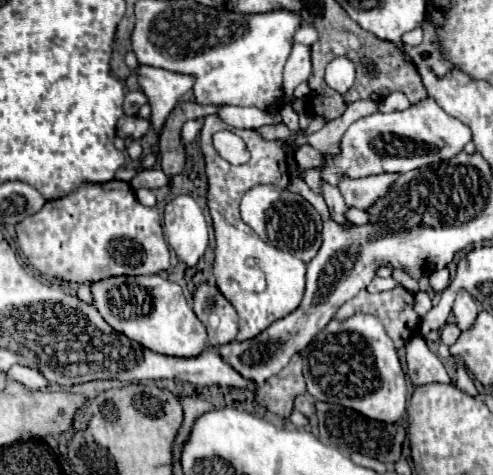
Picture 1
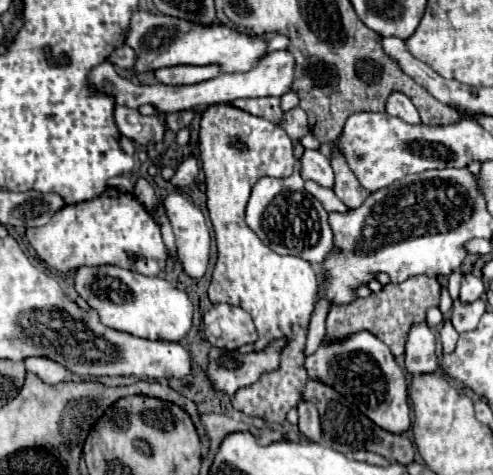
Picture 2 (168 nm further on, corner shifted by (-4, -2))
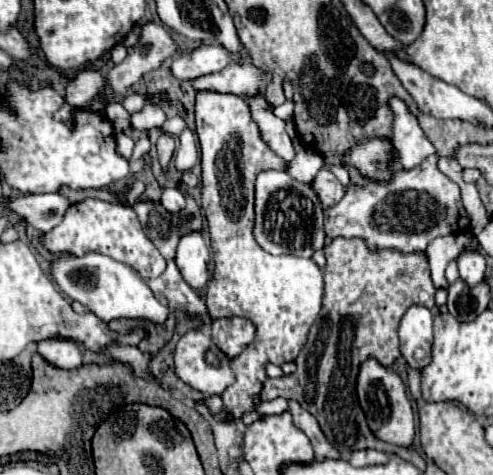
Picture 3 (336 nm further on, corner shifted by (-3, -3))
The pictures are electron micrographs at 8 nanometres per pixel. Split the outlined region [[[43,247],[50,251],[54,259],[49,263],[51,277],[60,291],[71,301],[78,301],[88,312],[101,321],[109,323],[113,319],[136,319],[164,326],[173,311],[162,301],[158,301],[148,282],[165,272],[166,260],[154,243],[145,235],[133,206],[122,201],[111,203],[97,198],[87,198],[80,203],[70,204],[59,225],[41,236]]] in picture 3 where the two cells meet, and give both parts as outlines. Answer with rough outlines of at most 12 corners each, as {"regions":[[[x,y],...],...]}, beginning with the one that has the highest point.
{"regions":[[[87,198],[41,236],[54,257],[100,253],[146,282],[166,260],[133,206]],[[94,252],[54,257],[67,299],[105,323],[173,313],[134,267]]]}

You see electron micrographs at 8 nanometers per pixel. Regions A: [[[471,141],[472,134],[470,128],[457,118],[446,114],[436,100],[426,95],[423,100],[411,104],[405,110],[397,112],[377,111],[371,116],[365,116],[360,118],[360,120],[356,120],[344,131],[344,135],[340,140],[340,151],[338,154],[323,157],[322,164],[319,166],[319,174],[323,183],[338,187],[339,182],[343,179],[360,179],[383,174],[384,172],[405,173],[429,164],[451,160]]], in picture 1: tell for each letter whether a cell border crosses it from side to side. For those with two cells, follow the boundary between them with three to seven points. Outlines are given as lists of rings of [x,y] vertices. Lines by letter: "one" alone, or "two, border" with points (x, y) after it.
A: one

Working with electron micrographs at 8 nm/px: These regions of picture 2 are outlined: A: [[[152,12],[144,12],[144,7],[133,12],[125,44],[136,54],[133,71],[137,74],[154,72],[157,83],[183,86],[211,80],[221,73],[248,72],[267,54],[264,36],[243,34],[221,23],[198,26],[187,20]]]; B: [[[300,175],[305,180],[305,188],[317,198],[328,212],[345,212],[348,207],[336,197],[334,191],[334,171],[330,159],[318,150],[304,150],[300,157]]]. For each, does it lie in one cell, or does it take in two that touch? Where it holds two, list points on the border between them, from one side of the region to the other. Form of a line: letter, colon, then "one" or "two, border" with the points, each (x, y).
A: two, border (154, 72), (160, 67), (170, 65), (204, 65), (208, 63), (218, 65), (221, 72)
B: two, border (305, 181), (312, 180), (330, 189)

